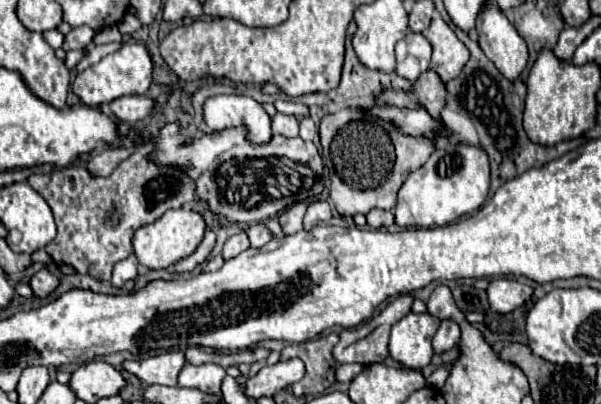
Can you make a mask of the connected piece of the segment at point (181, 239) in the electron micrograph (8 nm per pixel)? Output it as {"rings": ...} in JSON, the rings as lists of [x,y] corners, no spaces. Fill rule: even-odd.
{"rings":[[[181,207],[181,209],[167,211],[155,223],[149,223],[149,225],[137,229],[135,239],[133,239],[133,249],[135,249],[135,255],[141,265],[145,265],[149,269],[165,269],[169,265],[175,265],[177,261],[189,257],[199,247],[203,233],[205,233],[203,217],[189,207]]]}

